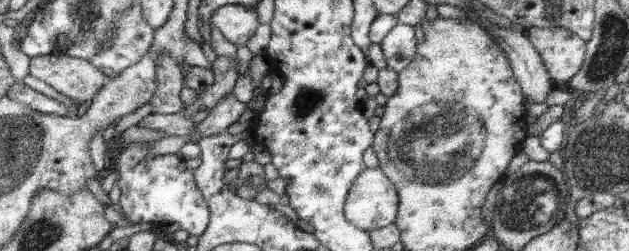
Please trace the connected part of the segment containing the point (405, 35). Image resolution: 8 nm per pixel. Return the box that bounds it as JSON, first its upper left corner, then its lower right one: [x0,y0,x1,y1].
[379,24,417,72]

